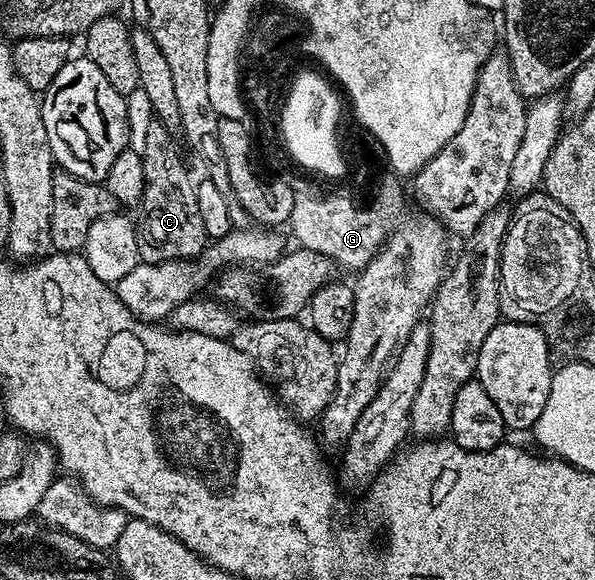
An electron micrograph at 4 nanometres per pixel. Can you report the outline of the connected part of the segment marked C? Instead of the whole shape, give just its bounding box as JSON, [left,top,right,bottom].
[138,120,210,263]

